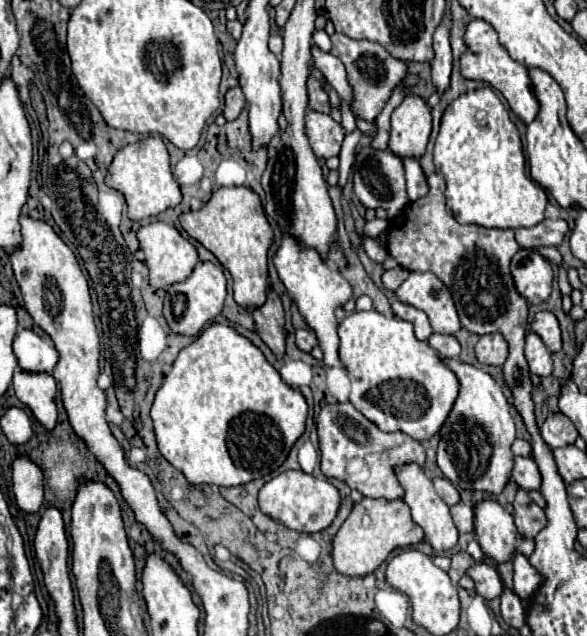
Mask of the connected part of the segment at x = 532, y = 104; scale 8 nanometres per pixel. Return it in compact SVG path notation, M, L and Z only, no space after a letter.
M473 18L469 24L467 24L467 30L465 30L465 44L467 44L467 54L460 57L460 72L463 78L469 78L469 80L481 80L481 82L487 82L491 84L495 90L499 90L507 104L511 106L511 110L525 122L529 124L535 116L537 116L537 110L539 110L539 102L535 98L535 92L533 92L533 84L529 80L529 74L527 74L527 68L519 62L515 62L507 50L499 44L497 40L497 32L493 30L491 24L487 24L485 20L479 20L479 18Z

